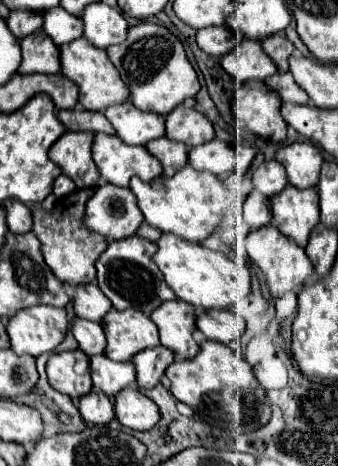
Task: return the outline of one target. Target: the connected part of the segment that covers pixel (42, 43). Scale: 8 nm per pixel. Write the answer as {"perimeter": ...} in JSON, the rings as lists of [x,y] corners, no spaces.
{"perimeter":[[[42,29],[20,39],[20,47],[22,47],[22,63],[18,71],[22,75],[60,71],[60,51]]]}

